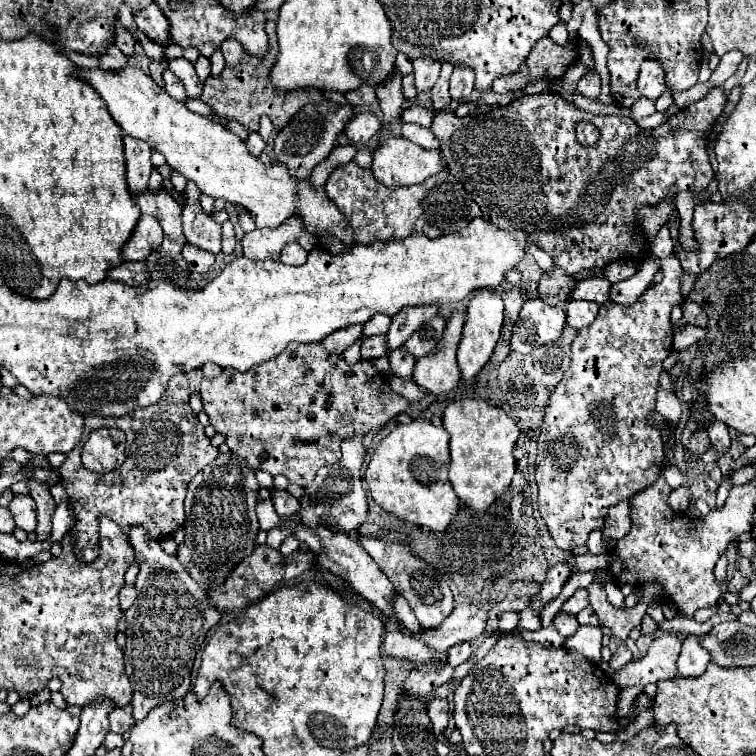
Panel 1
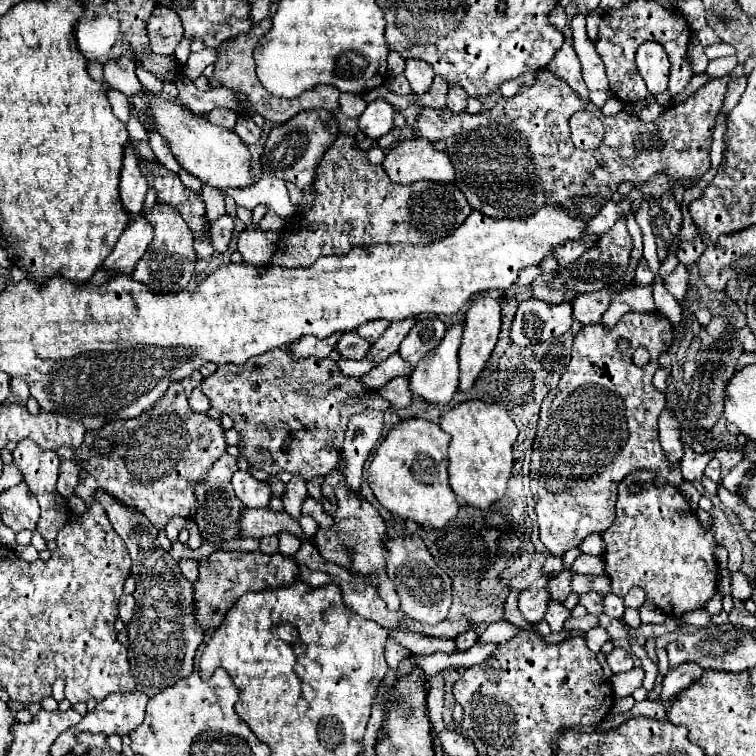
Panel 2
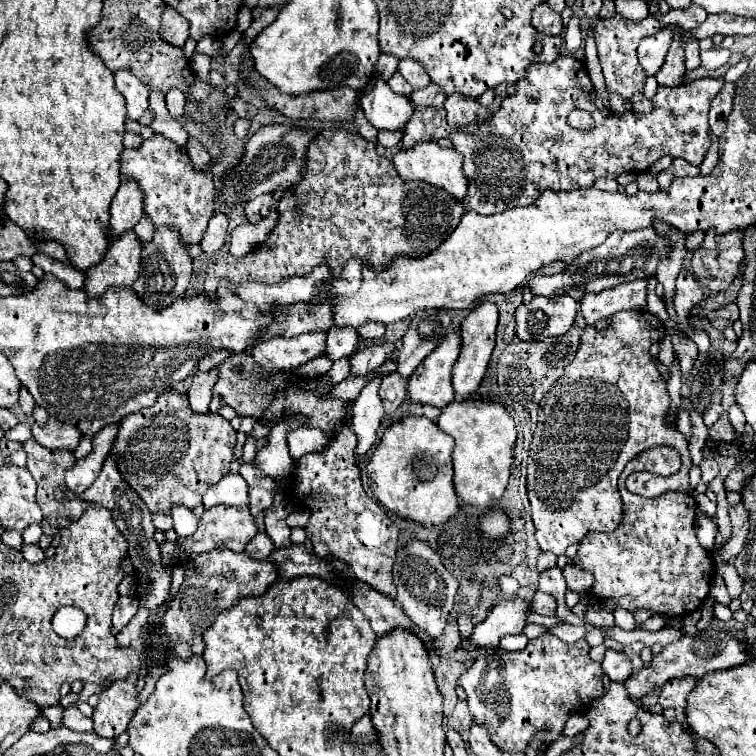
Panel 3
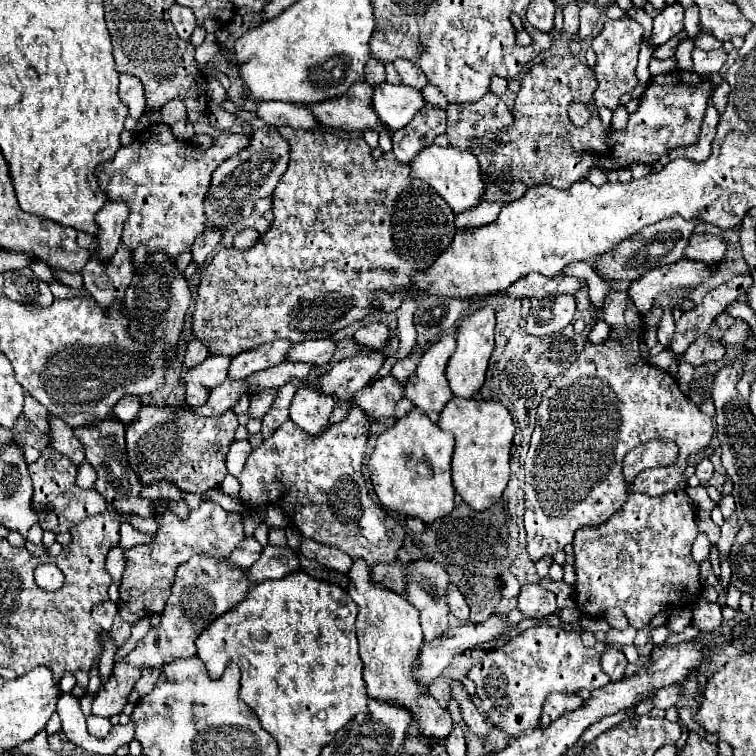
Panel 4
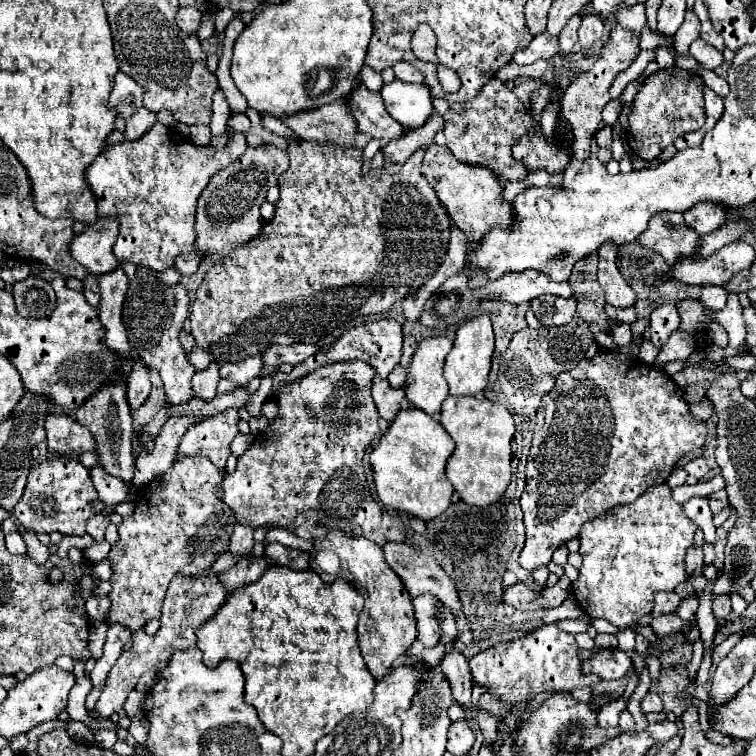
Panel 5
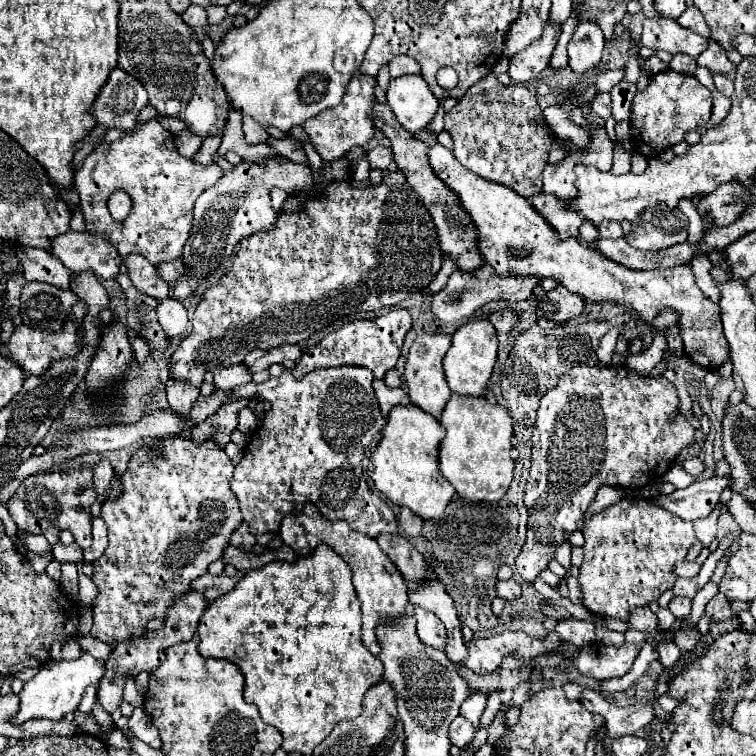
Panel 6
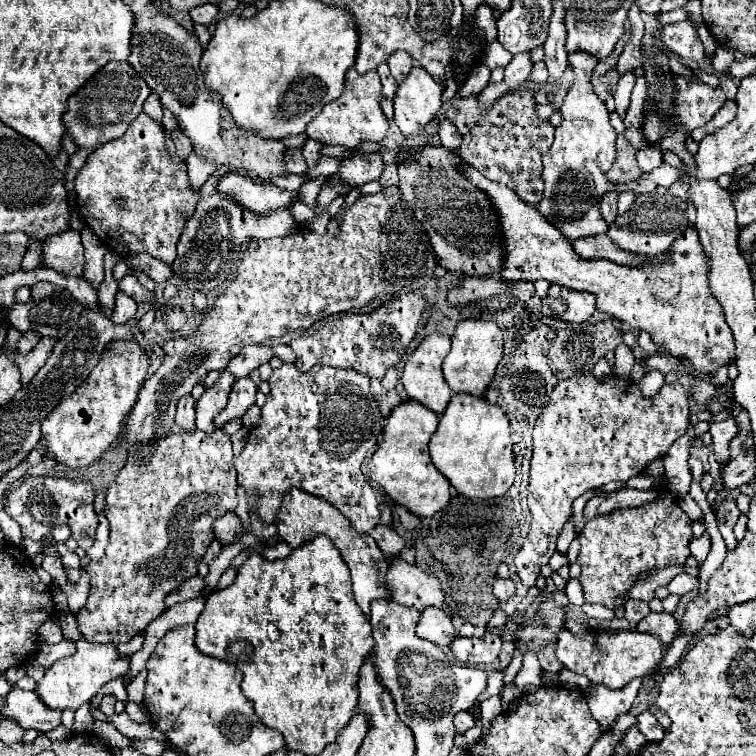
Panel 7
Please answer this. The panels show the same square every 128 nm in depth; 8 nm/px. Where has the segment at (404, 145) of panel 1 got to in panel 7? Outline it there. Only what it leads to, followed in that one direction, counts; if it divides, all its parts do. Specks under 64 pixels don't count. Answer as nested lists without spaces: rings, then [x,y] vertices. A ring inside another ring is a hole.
[[[460,162],[460,172],[486,196],[490,196],[496,216],[500,216],[500,234],[504,236],[504,268],[502,278],[506,282],[534,282],[538,278],[550,284],[562,284],[578,292],[590,292],[596,296],[596,308],[616,316],[622,322],[638,330],[646,330],[654,344],[660,344],[658,354],[646,358],[648,372],[684,372],[682,358],[690,360],[700,372],[714,372],[726,366],[734,358],[734,344],[730,328],[724,320],[720,304],[714,300],[708,288],[708,258],[698,240],[696,228],[688,228],[686,236],[680,236],[670,254],[658,256],[656,266],[628,268],[616,262],[596,258],[584,260],[576,256],[572,242],[562,236],[562,232],[552,226],[538,208],[522,202],[516,192],[504,184],[486,180],[472,166]]]

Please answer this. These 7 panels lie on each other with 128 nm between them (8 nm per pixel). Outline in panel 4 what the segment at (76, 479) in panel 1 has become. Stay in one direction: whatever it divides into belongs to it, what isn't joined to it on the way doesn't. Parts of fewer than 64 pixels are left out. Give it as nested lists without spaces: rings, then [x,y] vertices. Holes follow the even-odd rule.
[[[152,404],[142,406],[134,422],[126,426],[128,464],[144,486],[168,480],[182,492],[204,494],[210,488],[216,488],[228,474],[226,454],[234,442],[236,428],[238,420],[232,410],[214,418],[202,418],[196,416],[188,406],[176,412]]]

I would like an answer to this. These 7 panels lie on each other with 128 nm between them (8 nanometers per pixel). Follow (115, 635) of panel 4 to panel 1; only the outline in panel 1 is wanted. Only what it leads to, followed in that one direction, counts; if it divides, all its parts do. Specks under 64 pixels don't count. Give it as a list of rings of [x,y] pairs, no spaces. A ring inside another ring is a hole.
[[[124,586],[120,590],[120,608],[126,610],[134,600],[136,600],[136,588],[134,586]]]

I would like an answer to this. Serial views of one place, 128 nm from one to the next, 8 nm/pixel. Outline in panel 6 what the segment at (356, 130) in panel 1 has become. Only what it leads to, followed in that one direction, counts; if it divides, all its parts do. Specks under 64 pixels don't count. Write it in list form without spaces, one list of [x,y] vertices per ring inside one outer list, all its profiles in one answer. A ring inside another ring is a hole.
[[[402,76],[390,82],[386,90],[390,108],[398,122],[412,134],[424,130],[438,110],[438,98],[424,84],[422,76]]]

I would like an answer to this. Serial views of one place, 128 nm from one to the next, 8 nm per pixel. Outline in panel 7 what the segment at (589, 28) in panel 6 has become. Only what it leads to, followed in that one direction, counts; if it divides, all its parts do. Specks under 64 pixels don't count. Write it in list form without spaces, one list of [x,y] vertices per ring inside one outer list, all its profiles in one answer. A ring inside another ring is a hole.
[[[572,52],[568,54],[568,64],[574,70],[574,84],[560,106],[564,122],[556,128],[552,148],[542,158],[542,180],[546,188],[538,210],[548,218],[550,224],[560,228],[564,236],[574,242],[584,236],[596,236],[606,232],[606,222],[598,212],[596,198],[588,194],[588,172],[584,164],[588,160],[594,160],[596,164],[600,164],[602,172],[606,172],[606,168],[610,168],[616,158],[616,132],[610,126],[604,102],[594,94],[594,88],[590,84],[590,72],[598,64],[598,58],[584,52]]]

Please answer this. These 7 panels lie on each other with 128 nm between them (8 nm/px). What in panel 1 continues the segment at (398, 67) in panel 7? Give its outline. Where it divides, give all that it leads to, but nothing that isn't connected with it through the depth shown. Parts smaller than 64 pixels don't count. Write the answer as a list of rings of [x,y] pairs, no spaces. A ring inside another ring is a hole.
[[[416,58],[414,60],[414,78],[416,78],[416,90],[424,92],[434,86],[440,74],[440,62],[428,60],[428,58]]]

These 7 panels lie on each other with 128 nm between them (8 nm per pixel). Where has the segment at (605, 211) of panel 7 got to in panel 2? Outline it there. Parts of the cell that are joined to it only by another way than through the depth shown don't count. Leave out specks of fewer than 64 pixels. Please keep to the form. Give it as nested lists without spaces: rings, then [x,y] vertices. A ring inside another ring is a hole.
[[[626,312],[626,314],[618,320],[618,324],[616,324],[614,328],[606,328],[604,324],[582,326],[582,328],[578,330],[578,334],[574,336],[574,342],[572,342],[570,364],[568,364],[568,372],[572,372],[572,374],[566,374],[566,372],[564,372],[564,376],[560,378],[558,386],[552,390],[552,396],[548,396],[548,400],[544,400],[544,412],[540,412],[540,432],[536,432],[536,440],[540,442],[542,448],[540,448],[538,444],[528,444],[528,442],[516,442],[516,444],[514,444],[514,466],[522,466],[522,470],[530,470],[530,474],[532,474],[532,494],[534,494],[534,500],[536,500],[536,516],[538,516],[538,526],[540,526],[540,538],[542,538],[544,546],[546,546],[554,556],[562,556],[566,550],[570,550],[570,548],[574,548],[574,546],[580,546],[580,542],[582,542],[588,534],[592,534],[592,532],[604,532],[604,530],[608,530],[608,528],[612,526],[612,522],[614,522],[614,518],[616,518],[614,514],[616,514],[618,484],[620,484],[630,472],[648,470],[648,472],[657,474],[659,478],[656,479],[659,480],[661,474],[664,473],[664,480],[666,480],[667,483],[673,486],[678,486],[680,484],[682,472],[680,472],[678,468],[670,470],[668,458],[666,458],[666,454],[664,454],[664,450],[660,448],[660,442],[658,442],[658,400],[656,400],[658,392],[656,392],[654,386],[652,386],[652,376],[654,376],[654,372],[658,370],[658,358],[660,358],[660,354],[662,354],[664,350],[670,348],[672,340],[674,340],[672,324],[670,324],[670,320],[668,320],[666,316],[662,316],[660,312]],[[620,340],[628,340],[628,344],[630,344],[630,352],[628,352],[628,354],[618,352],[618,342],[620,342]],[[636,348],[646,348],[646,350],[650,352],[650,362],[648,362],[644,368],[634,366],[634,362],[632,362],[632,352],[634,352]],[[592,388],[614,388],[614,390],[618,390],[618,392],[616,392],[616,394],[592,394]],[[642,388],[648,388],[650,394],[644,396],[644,400],[640,402]],[[564,446],[566,446],[566,448],[564,448]],[[560,468],[562,468],[562,474],[560,474]],[[572,470],[578,470],[578,476],[572,476],[572,474],[570,474]]]

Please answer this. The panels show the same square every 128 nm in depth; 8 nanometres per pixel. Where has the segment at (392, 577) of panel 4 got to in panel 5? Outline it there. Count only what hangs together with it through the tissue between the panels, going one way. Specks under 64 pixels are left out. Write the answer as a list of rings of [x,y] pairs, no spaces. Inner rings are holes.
[[[400,542],[384,546],[384,560],[400,576],[412,598],[418,594],[434,594],[450,610],[460,610],[458,592],[452,578],[432,560],[432,556]]]

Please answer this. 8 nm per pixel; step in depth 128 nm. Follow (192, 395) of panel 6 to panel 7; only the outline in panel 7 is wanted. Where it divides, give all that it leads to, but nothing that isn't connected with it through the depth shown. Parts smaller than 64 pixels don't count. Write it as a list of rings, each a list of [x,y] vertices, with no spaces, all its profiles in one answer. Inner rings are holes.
[[[192,394],[180,398],[180,402],[176,406],[176,426],[192,432],[196,428],[194,426],[194,418],[196,418],[194,410],[196,410],[196,400],[192,398]]]

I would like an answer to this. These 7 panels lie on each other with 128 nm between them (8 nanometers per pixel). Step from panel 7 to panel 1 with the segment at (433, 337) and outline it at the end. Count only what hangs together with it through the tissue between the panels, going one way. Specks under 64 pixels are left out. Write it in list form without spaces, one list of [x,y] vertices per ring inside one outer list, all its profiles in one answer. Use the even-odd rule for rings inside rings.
[[[454,310],[444,328],[442,340],[428,356],[416,360],[414,380],[420,388],[432,394],[446,394],[460,382],[460,368],[456,364],[456,348],[462,336],[464,310]]]

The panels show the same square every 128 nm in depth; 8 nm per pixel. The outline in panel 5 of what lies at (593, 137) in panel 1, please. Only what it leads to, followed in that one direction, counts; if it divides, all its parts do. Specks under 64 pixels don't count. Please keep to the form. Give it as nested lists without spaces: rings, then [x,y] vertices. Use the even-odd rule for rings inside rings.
[[[618,24],[618,26],[614,26],[614,28],[610,30],[610,38],[608,38],[608,42],[602,46],[602,52],[600,52],[600,58],[596,60],[596,64],[590,68],[590,72],[586,72],[586,78],[578,78],[578,80],[574,80],[574,82],[566,88],[566,92],[564,92],[564,96],[562,96],[560,108],[562,108],[562,114],[564,114],[564,118],[568,120],[572,132],[574,132],[572,158],[576,158],[576,160],[580,160],[580,162],[588,160],[588,156],[590,156],[590,138],[592,138],[592,134],[594,134],[598,122],[602,120],[602,108],[610,102],[608,90],[610,90],[614,78],[616,78],[620,72],[624,72],[624,70],[632,64],[632,60],[634,60],[636,56],[638,56],[638,36],[636,36],[632,30],[622,28],[622,26]]]

